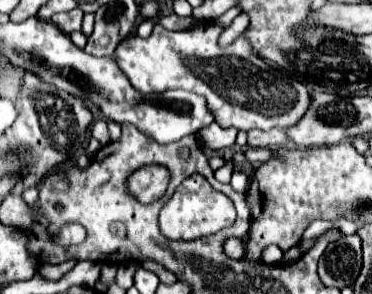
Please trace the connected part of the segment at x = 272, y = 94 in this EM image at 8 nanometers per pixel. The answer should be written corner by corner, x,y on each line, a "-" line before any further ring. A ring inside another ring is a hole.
198,21
184,31
168,31
156,23
150,37
142,39
138,35
132,35
124,39
112,53
112,59
140,93
162,93
168,89
184,89
202,95
206,99
210,113
214,115
214,121
220,127
236,127
240,131
250,131
250,129
268,131
272,127
278,129
292,127
292,123
296,123
296,119
300,119
300,115
304,115
304,111
308,109
308,89
294,77
284,75
282,71
270,67
264,59
254,55
252,45
244,37
244,33
238,35
234,43
222,47
218,39
224,29
226,27
220,21

